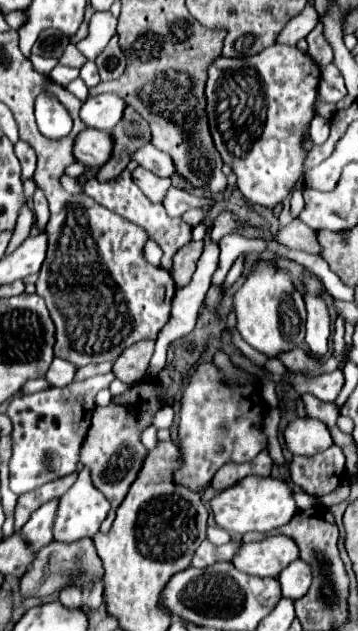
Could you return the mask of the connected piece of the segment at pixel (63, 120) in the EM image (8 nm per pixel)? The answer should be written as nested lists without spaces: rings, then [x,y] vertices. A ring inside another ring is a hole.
[[[42,92],[36,98],[36,124],[50,140],[60,140],[72,130],[72,118],[68,110],[50,92]]]

